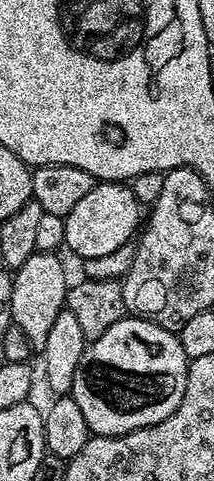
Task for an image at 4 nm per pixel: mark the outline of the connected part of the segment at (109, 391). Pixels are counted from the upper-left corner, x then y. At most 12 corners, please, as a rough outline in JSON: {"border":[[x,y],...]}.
{"border":[[126,315],[86,344],[71,395],[90,434],[167,419],[189,363]]}

